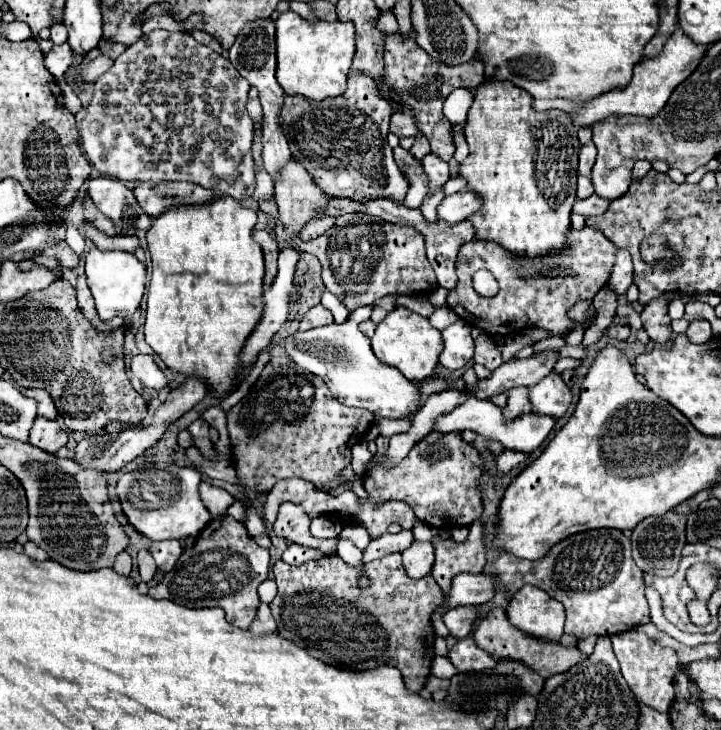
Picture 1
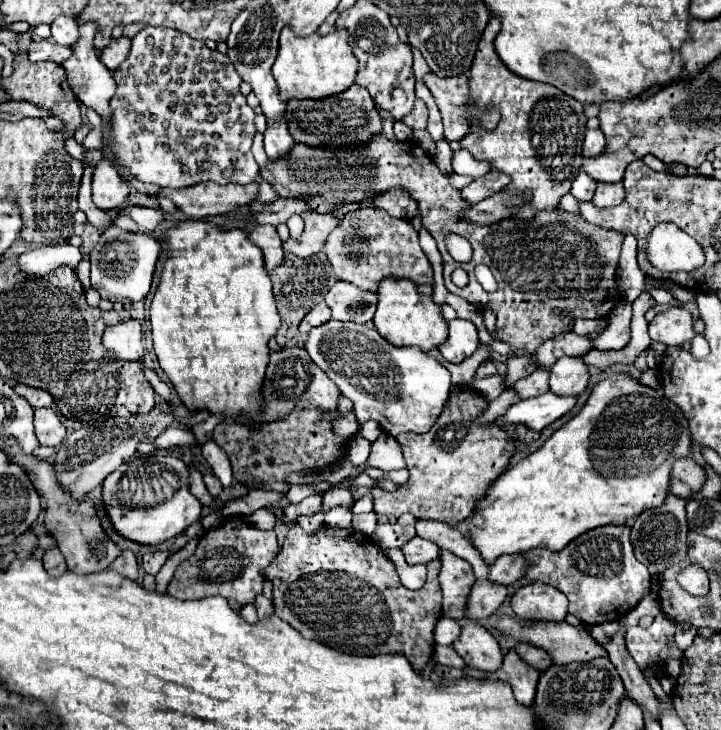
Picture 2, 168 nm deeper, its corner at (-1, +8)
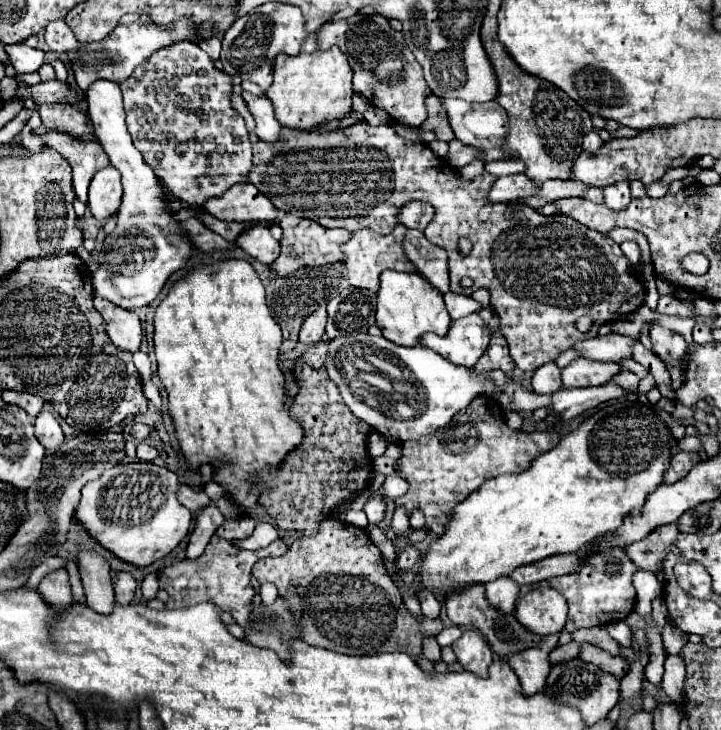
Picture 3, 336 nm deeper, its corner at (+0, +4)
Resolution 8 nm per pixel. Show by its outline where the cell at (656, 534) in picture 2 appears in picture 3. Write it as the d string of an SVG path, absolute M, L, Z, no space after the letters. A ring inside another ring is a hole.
M668 523L662 527L656 527L648 537L628 545L628 555L632 561L646 571L652 571L654 575L660 573L660 567L664 563L664 557L668 553L676 553L676 537L678 537L678 525Z

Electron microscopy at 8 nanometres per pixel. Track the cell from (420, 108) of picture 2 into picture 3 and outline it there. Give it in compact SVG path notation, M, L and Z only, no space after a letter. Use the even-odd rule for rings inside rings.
M428 95L426 97L426 109L428 109L428 117L426 121L420 125L420 129L424 131L434 131L436 133L436 139L442 139L442 141L452 141L454 139L454 133L448 125L448 117L446 117L446 111L440 107L440 99L436 95Z

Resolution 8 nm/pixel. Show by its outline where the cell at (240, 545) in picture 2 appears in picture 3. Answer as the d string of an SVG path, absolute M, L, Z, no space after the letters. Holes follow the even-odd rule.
M212 539L206 551L198 559L178 561L162 571L160 587L166 589L170 595L166 607L180 609L180 607L190 607L196 603L210 601L218 605L222 611L228 611L236 619L238 625L249 629L249 615L252 611L252 597L254 597L254 589L250 585L250 577L252 577L250 569L258 559L266 559L270 555L284 555L286 549L288 547L284 545L282 539L276 539L266 549L258 549L258 551L240 549L232 541L226 541L226 539Z

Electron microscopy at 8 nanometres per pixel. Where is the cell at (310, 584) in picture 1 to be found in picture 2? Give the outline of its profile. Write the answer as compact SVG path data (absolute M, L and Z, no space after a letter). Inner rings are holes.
M293 525L287 533L287 539L283 541L283 547L281 551L277 553L277 557L271 561L269 567L265 567L263 575L265 579L269 579L273 583L273 605L275 605L275 613L287 621L291 627L295 627L303 637L307 639L313 639L313 641L319 641L323 645L329 645L331 649L339 649L343 653L353 653L353 655L381 655L381 653L403 653L409 663L413 665L413 669L417 673L421 673L425 669L425 665L429 663L429 659L433 657L433 651L435 651L435 641L433 641L433 629L441 617L441 587L439 587L439 569L441 569L441 561L435 559L427 565L427 583L425 587L421 587L419 591L411 591L407 587L401 585L399 581L399 575L395 571L395 565L391 563L391 559L379 549L377 543L373 543L373 539L369 541L371 537L369 535L361 535L359 531L353 531L353 529L333 529L333 527L323 527L319 531L313 531L313 533L305 533L299 525Z

